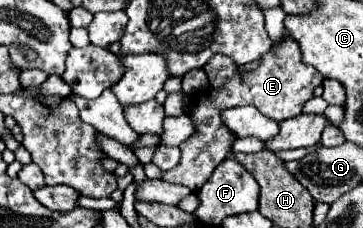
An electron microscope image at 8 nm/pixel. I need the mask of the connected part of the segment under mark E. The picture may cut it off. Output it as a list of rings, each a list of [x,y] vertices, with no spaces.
[[[286,35],[286,39],[280,45],[272,47],[270,53],[262,57],[262,65],[256,71],[240,75],[236,73],[238,67],[228,57],[212,57],[206,63],[204,71],[208,73],[210,89],[206,93],[196,95],[196,109],[190,113],[198,129],[190,139],[186,139],[186,143],[180,145],[182,151],[180,163],[174,169],[162,173],[164,181],[186,185],[192,191],[198,191],[208,181],[216,165],[220,165],[222,159],[226,159],[226,155],[230,153],[234,135],[220,121],[222,109],[238,105],[254,105],[258,111],[272,111],[272,119],[280,123],[284,119],[300,115],[304,103],[310,97],[314,97],[314,89],[324,81],[324,77],[314,67],[302,63],[300,47],[290,35]]]

